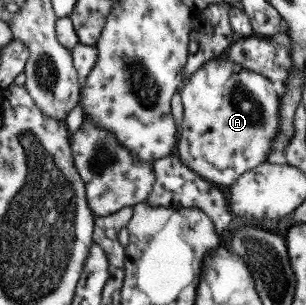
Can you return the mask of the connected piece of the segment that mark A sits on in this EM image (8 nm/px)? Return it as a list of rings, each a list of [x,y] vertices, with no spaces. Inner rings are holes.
[[[224,55],[204,62],[181,84],[179,96],[182,104],[181,134],[176,142],[174,154],[203,180],[219,188],[229,186],[240,174],[266,161],[271,141],[277,135],[280,114],[279,91],[264,76],[245,70],[241,65],[227,60]]]

